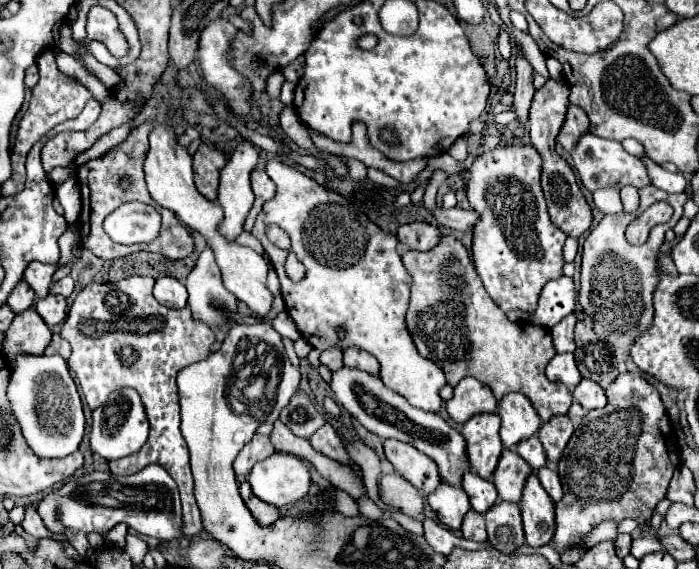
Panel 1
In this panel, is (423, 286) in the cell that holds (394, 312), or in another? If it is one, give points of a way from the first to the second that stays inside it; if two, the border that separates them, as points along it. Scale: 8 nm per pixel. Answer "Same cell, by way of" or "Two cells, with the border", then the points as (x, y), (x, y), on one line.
Two cells, with the border (401, 257), (404, 267), (406, 267), (409, 276), (412, 276), (413, 279), (409, 309), (405, 316), (406, 325), (416, 349), (425, 358)

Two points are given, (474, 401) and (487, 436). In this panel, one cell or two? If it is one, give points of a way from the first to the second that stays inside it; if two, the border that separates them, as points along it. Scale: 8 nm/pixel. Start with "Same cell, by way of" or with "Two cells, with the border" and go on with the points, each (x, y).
Two cells, with the border (461, 425), (466, 423), (466, 421), (468, 421), (468, 419), (471, 419), (474, 415), (480, 413), (497, 412)

